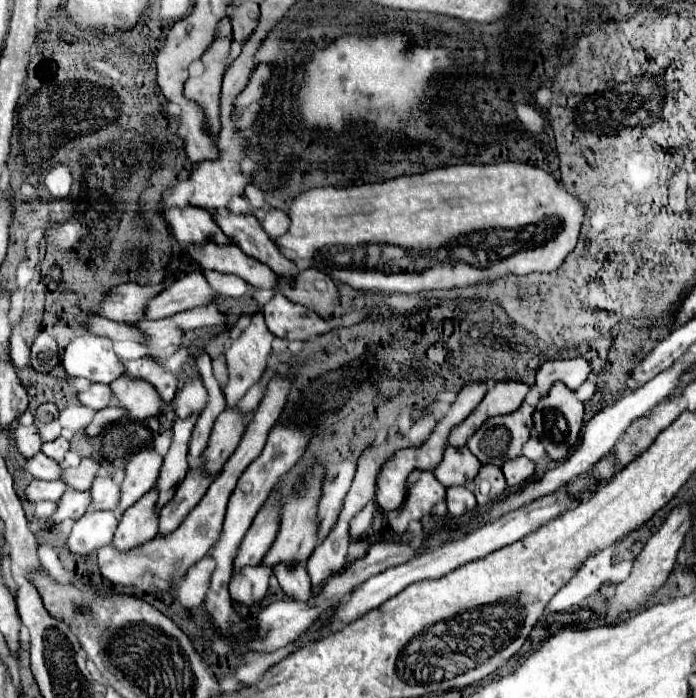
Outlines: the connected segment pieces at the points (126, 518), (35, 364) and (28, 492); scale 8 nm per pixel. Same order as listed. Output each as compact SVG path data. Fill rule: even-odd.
M152 489L138 503L124 511L112 539L114 549L128 553L158 535L158 515L154 513L156 499L158 495Z
M42 333L32 343L32 369L36 373L50 373L58 363L58 343L54 337Z
M32 479L26 489L24 495L28 501L58 501L66 491L66 485L58 479L58 481L42 481L42 479Z

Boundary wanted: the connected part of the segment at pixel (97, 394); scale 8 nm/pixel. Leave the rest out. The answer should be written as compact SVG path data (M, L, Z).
M92 383L90 389L78 393L78 401L84 407L90 407L94 411L98 411L102 407L108 407L110 405L110 399L112 399L110 387L108 385L102 385L102 383Z

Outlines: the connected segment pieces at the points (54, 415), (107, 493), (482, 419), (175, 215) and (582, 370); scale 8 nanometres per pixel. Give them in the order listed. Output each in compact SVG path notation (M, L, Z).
M44 403L34 411L34 425L38 427L38 433L42 441L54 441L60 435L60 423L58 423L58 409L54 403Z
M96 477L90 489L92 507L94 511L114 511L120 497L120 487L110 477Z
M496 381L492 385L492 389L486 393L486 397L482 399L482 403L474 409L474 413L470 413L466 417L466 421L462 421L462 425L458 425L450 433L450 445L460 449L466 445L470 435L474 435L488 421L488 417L508 415L508 413L518 411L522 401L526 399L528 389L530 387L526 383Z
M186 205L186 207L168 207L164 209L164 219L172 229L172 235L180 243L228 243L222 229L214 223L212 215L206 209Z
M568 359L568 361L546 361L536 373L536 387L540 397L550 391L550 385L562 381L570 391L576 391L588 377L590 365L586 359Z

